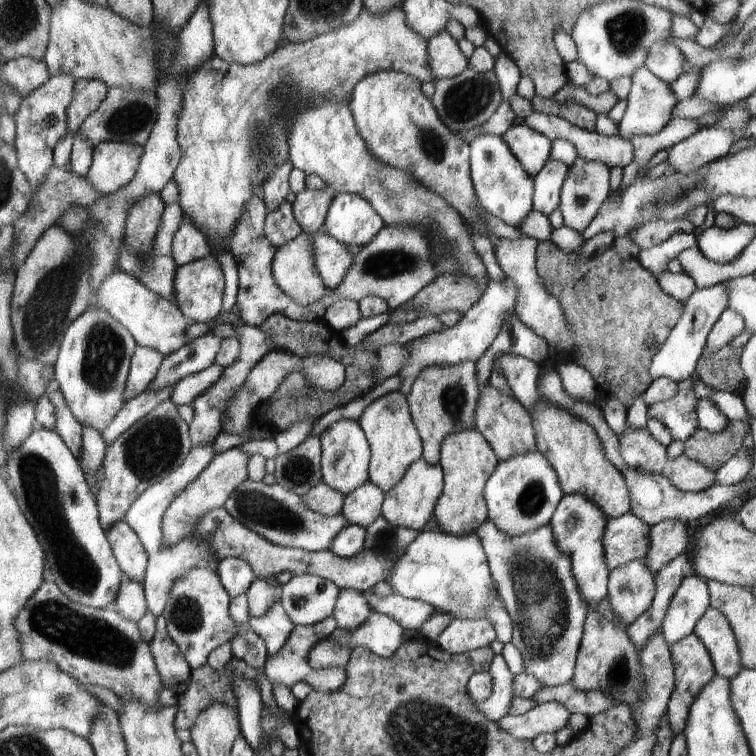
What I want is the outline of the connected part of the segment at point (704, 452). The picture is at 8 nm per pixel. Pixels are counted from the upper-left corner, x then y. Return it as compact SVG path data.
M746 412L746 420L728 420L728 428L722 432L696 429L683 442L684 456L718 472L736 454L742 440L750 433L752 419L754 416Z

